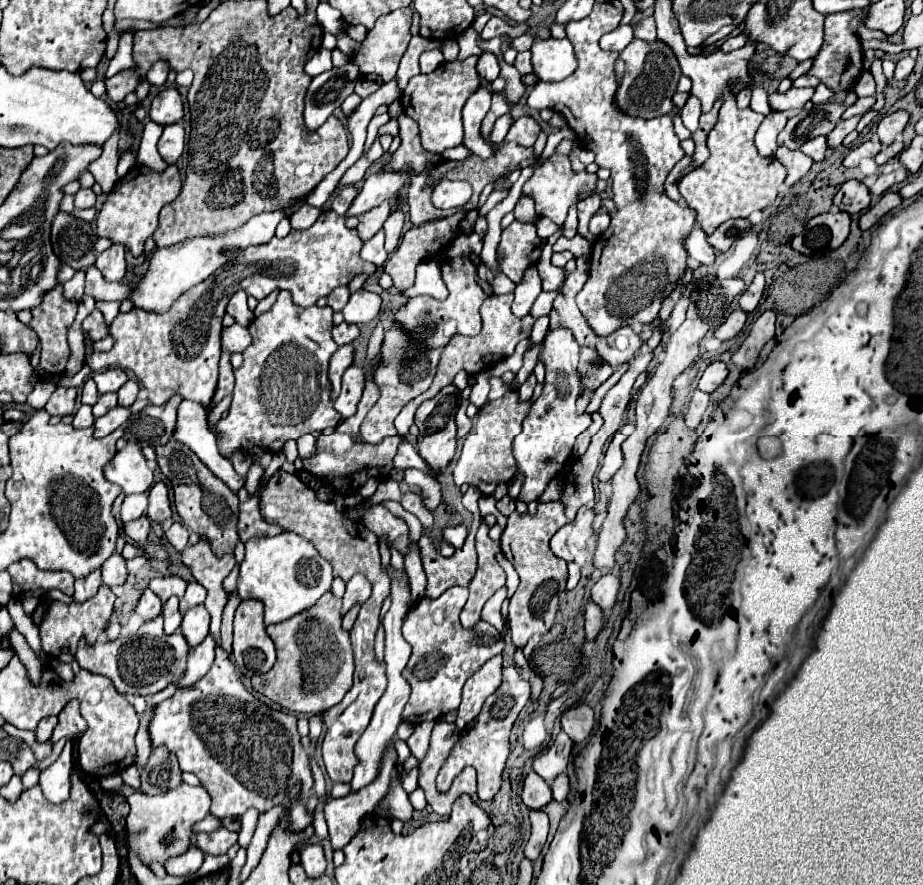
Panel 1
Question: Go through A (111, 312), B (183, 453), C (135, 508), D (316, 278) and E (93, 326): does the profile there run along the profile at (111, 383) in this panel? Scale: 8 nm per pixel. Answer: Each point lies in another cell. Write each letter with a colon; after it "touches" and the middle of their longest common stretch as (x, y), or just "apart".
A: apart
B: apart
C: apart
D: touches (108, 369)
E: apart

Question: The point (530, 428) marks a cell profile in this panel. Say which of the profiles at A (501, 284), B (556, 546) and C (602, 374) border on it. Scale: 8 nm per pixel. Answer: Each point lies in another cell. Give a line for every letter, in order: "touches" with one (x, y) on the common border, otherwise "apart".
A: apart
B: apart
C: touches (578, 370)

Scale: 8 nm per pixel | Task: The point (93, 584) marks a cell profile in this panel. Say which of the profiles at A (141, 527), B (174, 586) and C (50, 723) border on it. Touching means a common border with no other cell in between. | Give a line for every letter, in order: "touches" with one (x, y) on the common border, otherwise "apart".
A: apart
B: apart
C: apart

